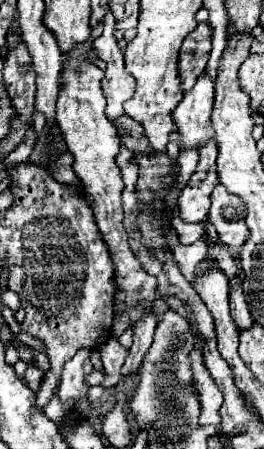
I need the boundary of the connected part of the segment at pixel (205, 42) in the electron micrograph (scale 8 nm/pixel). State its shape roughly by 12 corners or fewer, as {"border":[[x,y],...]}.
{"border":[[199,23],[181,47],[183,91],[203,73],[211,53],[211,29]]}

